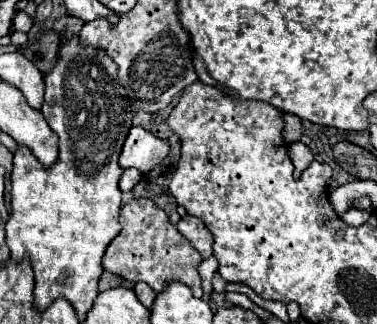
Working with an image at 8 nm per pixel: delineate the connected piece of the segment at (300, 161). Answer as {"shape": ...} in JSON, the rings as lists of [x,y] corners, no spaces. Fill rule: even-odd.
{"shape":[[[291,143],[289,145],[289,157],[291,157],[297,171],[303,171],[315,159],[313,153],[303,143]]]}

